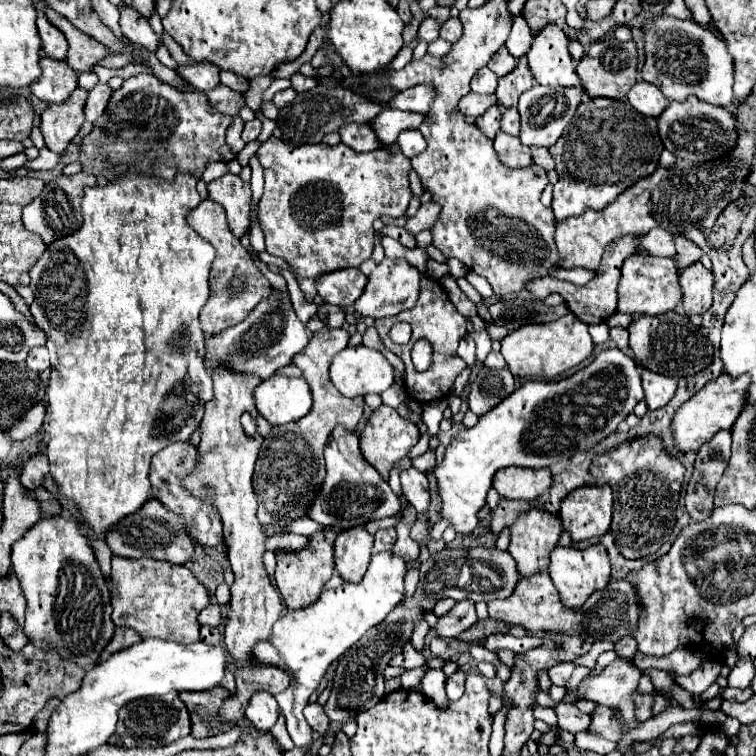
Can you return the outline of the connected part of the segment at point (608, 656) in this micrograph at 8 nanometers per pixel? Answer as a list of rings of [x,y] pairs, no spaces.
[[[614,650],[606,651],[602,653],[597,659],[596,666],[591,670],[591,673],[588,676],[598,675],[604,667],[609,665],[612,661],[617,659],[617,654]]]

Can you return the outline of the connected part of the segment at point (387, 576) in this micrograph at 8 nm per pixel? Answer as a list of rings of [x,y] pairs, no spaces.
[[[392,551],[372,555],[368,571],[360,583],[344,583],[336,589],[322,591],[320,597],[296,611],[288,611],[274,623],[274,635],[254,647],[254,661],[260,665],[280,665],[288,669],[292,681],[288,691],[280,693],[280,709],[286,717],[288,733],[298,747],[312,743],[312,727],[308,727],[302,709],[308,697],[318,689],[326,669],[346,649],[350,649],[370,627],[384,621],[384,617],[402,601],[406,577],[406,561]]]

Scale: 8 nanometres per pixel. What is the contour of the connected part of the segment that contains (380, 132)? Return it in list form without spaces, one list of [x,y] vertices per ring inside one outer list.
[[[384,109],[380,115],[376,115],[376,119],[372,119],[372,127],[382,143],[394,143],[400,131],[408,127],[420,127],[422,121],[424,115],[416,115],[400,109]]]

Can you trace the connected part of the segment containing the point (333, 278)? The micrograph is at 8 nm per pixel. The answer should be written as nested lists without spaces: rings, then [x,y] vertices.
[[[348,269],[348,271],[334,271],[332,275],[324,275],[318,283],[320,297],[336,307],[354,305],[354,299],[360,297],[360,293],[366,287],[366,275],[360,269]]]

